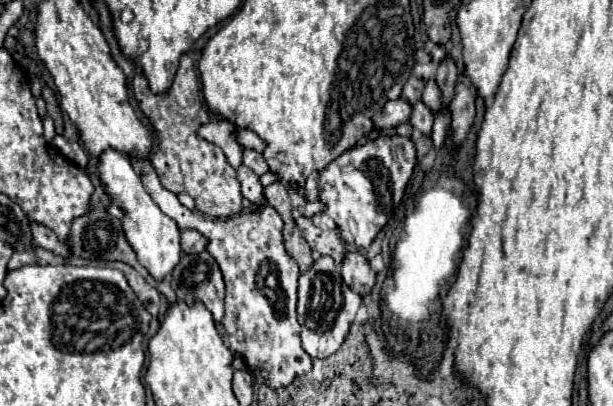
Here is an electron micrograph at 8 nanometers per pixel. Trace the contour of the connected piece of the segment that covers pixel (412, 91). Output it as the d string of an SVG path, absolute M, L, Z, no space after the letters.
M409 77L409 81L405 83L405 87L403 87L403 93L401 93L401 97L405 99L405 101L409 101L409 103L415 103L415 101L419 101L421 99L421 93L423 93L423 79L419 79L419 77Z

